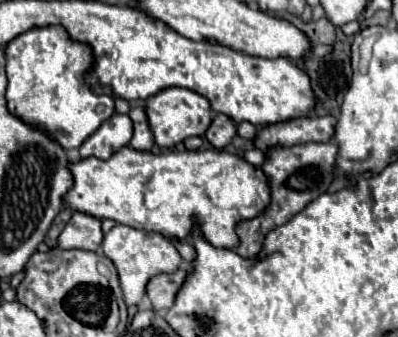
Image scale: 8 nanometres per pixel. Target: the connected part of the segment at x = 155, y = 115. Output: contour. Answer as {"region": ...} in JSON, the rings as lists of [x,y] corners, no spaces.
{"region":[[[168,87],[146,99],[146,115],[148,115],[150,131],[154,135],[154,143],[162,149],[170,149],[188,137],[194,137],[194,135],[202,137],[210,125],[212,109],[202,95],[182,87]]]}

